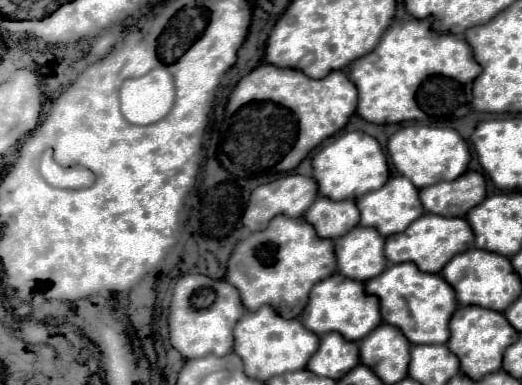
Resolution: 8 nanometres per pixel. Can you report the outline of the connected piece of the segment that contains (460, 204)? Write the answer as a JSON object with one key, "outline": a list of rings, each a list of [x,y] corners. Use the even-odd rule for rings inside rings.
{"outline":[[[467,171],[455,181],[443,181],[419,191],[421,205],[427,213],[441,217],[465,217],[471,207],[485,199],[485,177],[477,171]]]}

